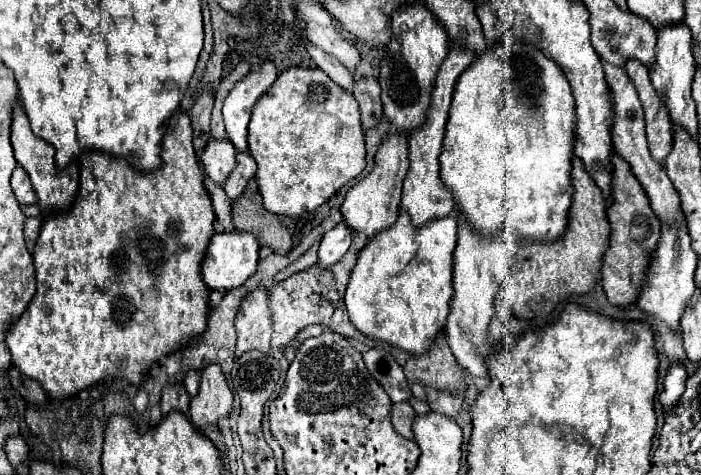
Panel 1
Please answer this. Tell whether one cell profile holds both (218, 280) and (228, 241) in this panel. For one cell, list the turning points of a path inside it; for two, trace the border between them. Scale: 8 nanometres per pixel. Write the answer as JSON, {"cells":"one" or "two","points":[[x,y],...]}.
{"cells":"one","points":[[228,261]]}

